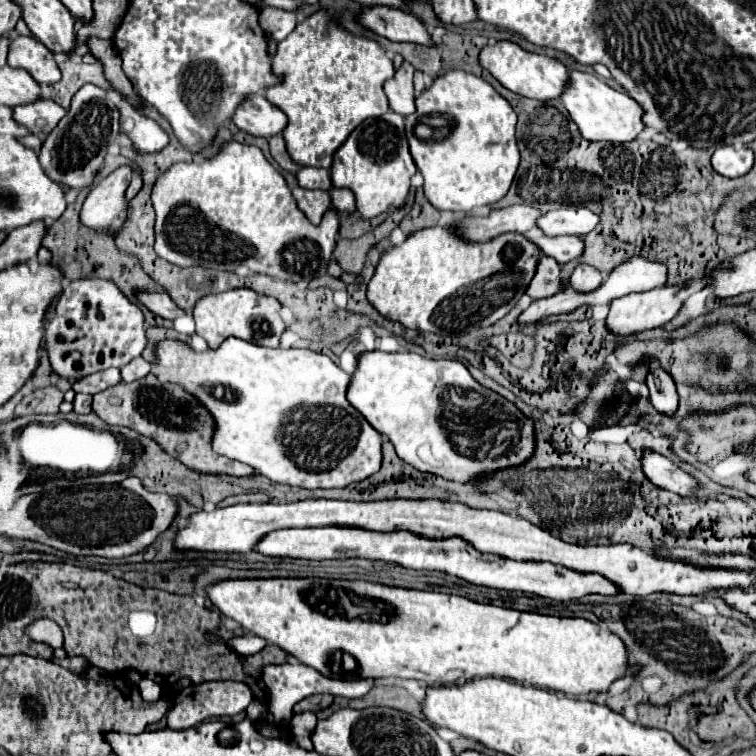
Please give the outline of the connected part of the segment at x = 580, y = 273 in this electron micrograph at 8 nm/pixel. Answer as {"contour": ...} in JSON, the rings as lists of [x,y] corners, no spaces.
{"contour":[[[580,264],[576,266],[574,274],[570,276],[570,286],[576,290],[576,292],[594,292],[600,284],[602,284],[602,274],[592,268],[592,266],[586,266],[586,264]]]}

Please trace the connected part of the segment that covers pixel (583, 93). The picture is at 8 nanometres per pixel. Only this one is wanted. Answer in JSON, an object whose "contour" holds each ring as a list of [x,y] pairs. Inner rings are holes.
{"contour":[[[570,70],[568,88],[560,100],[564,102],[572,120],[578,124],[580,134],[590,142],[632,142],[644,130],[642,106],[632,96],[610,88],[596,76]]]}

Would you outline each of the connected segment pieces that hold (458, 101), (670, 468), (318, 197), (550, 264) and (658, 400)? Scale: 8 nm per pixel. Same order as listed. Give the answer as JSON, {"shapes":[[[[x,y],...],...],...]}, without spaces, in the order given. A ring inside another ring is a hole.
{"shapes":[[[[448,72],[436,78],[432,86],[416,98],[416,112],[412,116],[406,116],[406,136],[410,142],[410,152],[420,174],[424,176],[424,194],[428,202],[438,210],[470,212],[472,208],[496,204],[498,200],[502,200],[508,194],[514,174],[520,166],[520,152],[514,128],[516,128],[516,114],[512,106],[486,80],[468,72]],[[434,114],[450,116],[452,120],[450,134],[444,140],[420,140],[414,134],[416,126]]],[[[644,452],[642,464],[644,464],[644,472],[646,472],[648,480],[652,484],[656,484],[658,488],[676,492],[680,496],[688,496],[700,488],[698,480],[692,474],[684,472],[670,458],[664,458],[664,456],[654,454],[654,452]]],[[[294,188],[292,190],[298,208],[302,208],[302,212],[308,216],[308,220],[312,224],[320,224],[322,216],[326,210],[332,208],[332,198],[330,192],[322,192],[322,190],[304,190],[304,188]]],[[[540,256],[538,264],[536,264],[536,272],[534,278],[530,280],[526,294],[530,298],[548,298],[554,296],[556,292],[560,292],[560,266],[556,260],[548,258],[548,256]]],[[[650,370],[646,384],[650,388],[650,402],[656,412],[674,416],[678,410],[678,394],[672,376],[664,370]]]]}

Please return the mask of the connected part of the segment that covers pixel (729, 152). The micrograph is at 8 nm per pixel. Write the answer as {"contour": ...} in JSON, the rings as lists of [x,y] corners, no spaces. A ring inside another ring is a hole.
{"contour":[[[720,146],[712,156],[712,168],[726,178],[740,178],[754,166],[754,154],[750,148]]]}

